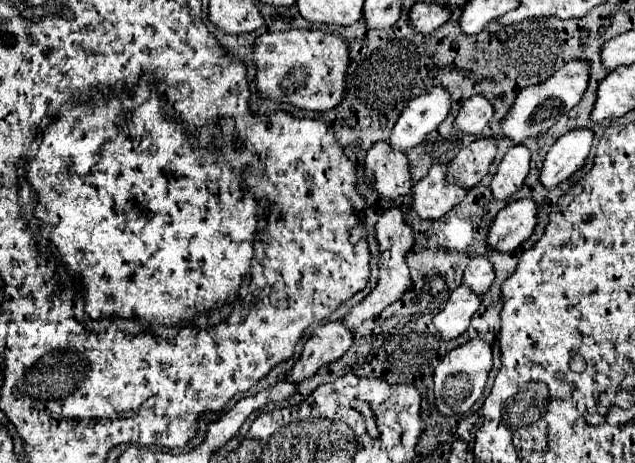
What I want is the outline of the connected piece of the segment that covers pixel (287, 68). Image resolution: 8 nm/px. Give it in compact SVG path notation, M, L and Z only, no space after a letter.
M316 29L264 33L256 37L252 51L258 69L256 83L260 99L292 103L294 107L306 111L328 111L342 101L342 95L346 91L344 77L350 63L346 41L342 37Z

